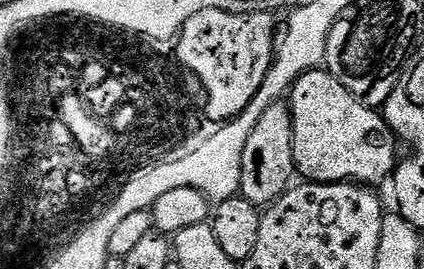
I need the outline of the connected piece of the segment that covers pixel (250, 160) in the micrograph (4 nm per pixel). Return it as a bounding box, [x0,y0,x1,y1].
[239,102,294,206]

